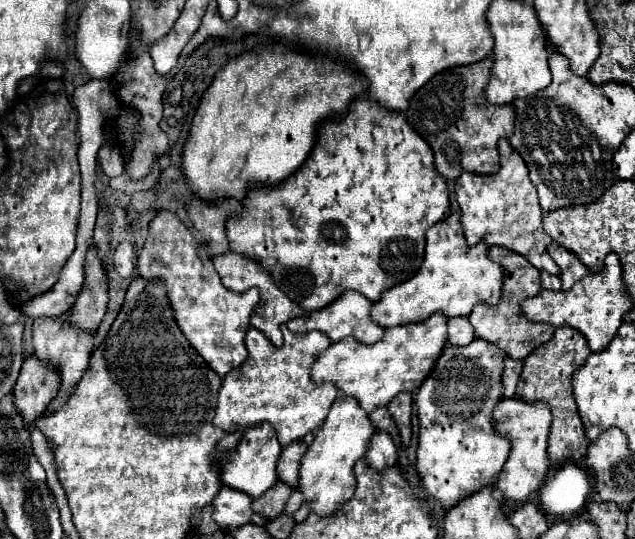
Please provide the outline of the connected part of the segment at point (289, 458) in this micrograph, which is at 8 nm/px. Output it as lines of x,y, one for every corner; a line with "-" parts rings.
295,441
287,447
283,447
283,453
279,457
279,469
277,469
277,475
283,483
295,487
299,483
299,463
301,463
301,457
307,453
307,445
303,441

